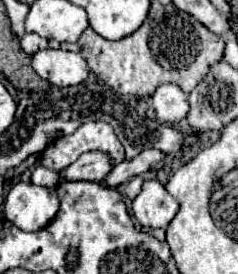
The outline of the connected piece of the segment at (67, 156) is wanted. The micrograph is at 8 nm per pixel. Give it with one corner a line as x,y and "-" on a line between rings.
90,121
78,127
76,133
52,141
42,151
40,165
54,171
62,171
68,165
72,165
82,153
94,149
110,153
114,165
118,165
124,159
124,147
120,147
114,129
110,129
110,125
106,125
104,121

